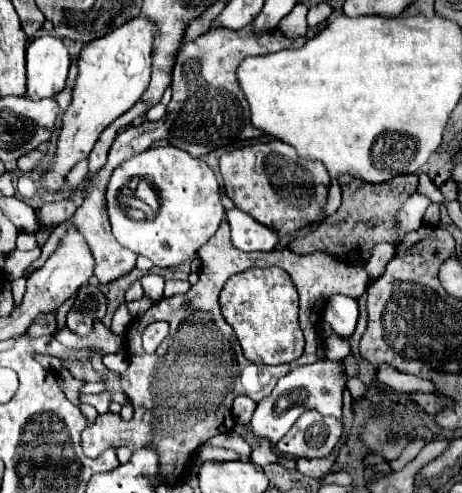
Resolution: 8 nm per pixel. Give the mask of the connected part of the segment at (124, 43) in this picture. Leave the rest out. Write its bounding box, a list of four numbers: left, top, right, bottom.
[42,16,156,194]

